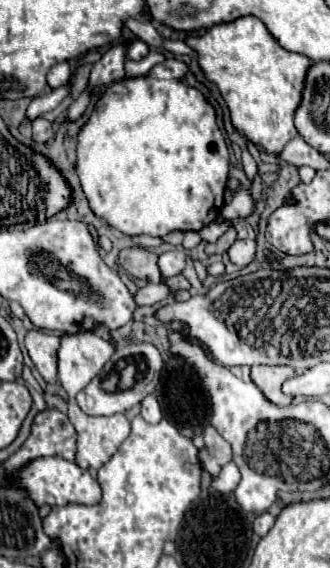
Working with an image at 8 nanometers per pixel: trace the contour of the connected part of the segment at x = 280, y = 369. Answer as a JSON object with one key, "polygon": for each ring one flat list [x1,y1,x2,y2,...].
{"polygon":[[252,366,250,370,252,382,274,406,288,406,292,402,292,398,280,390,282,382,290,376,294,376,294,370,290,366]]}

